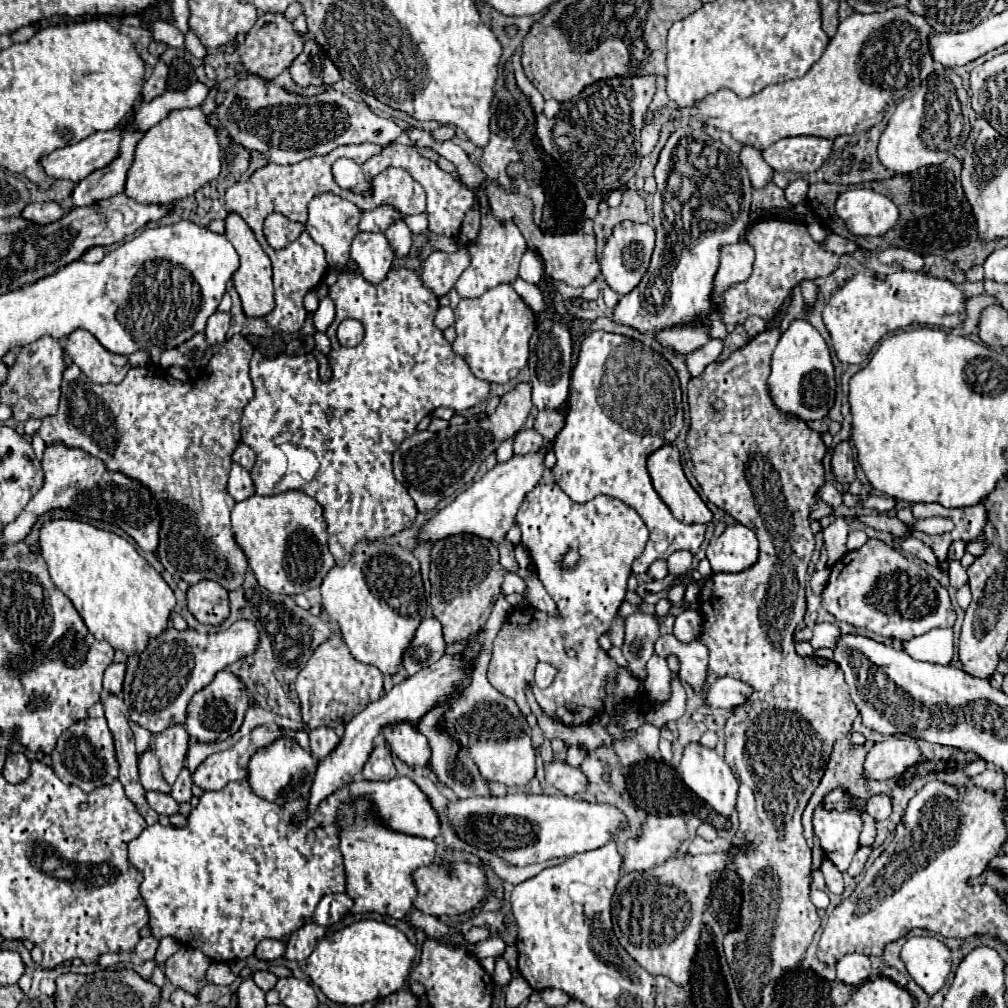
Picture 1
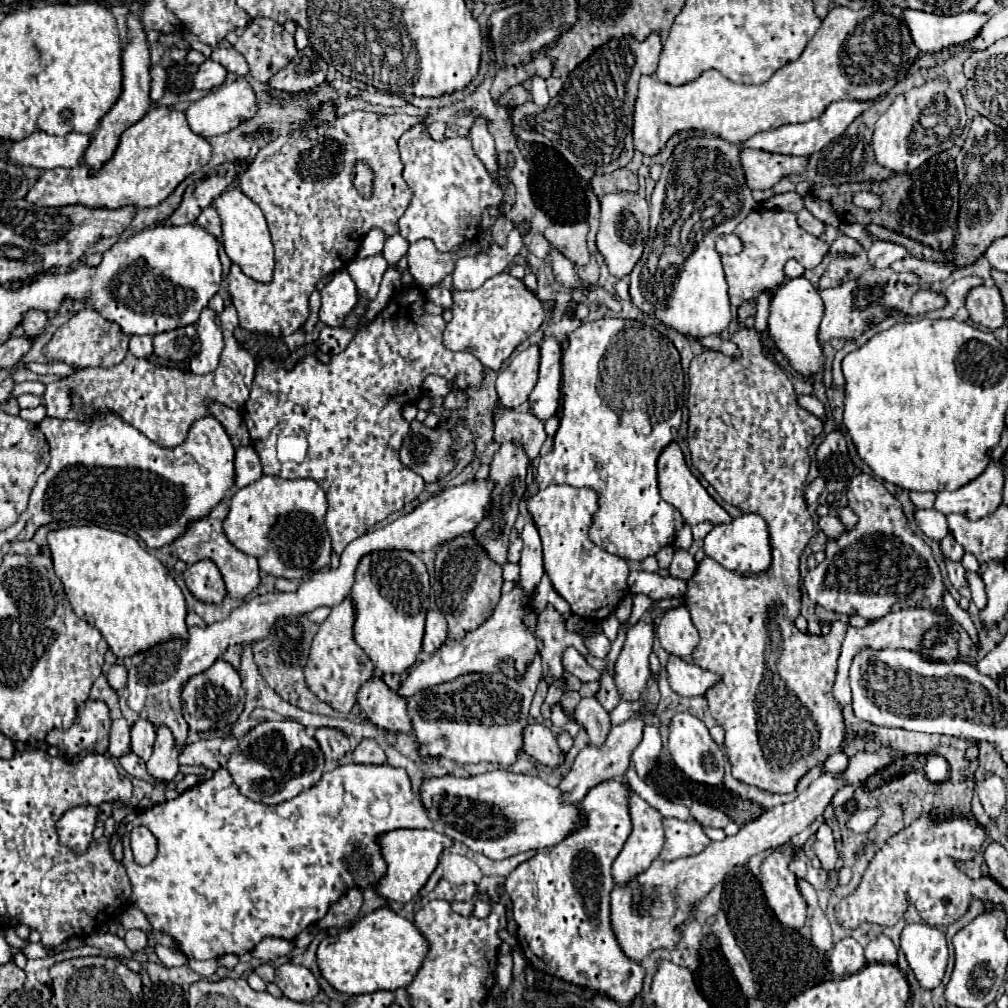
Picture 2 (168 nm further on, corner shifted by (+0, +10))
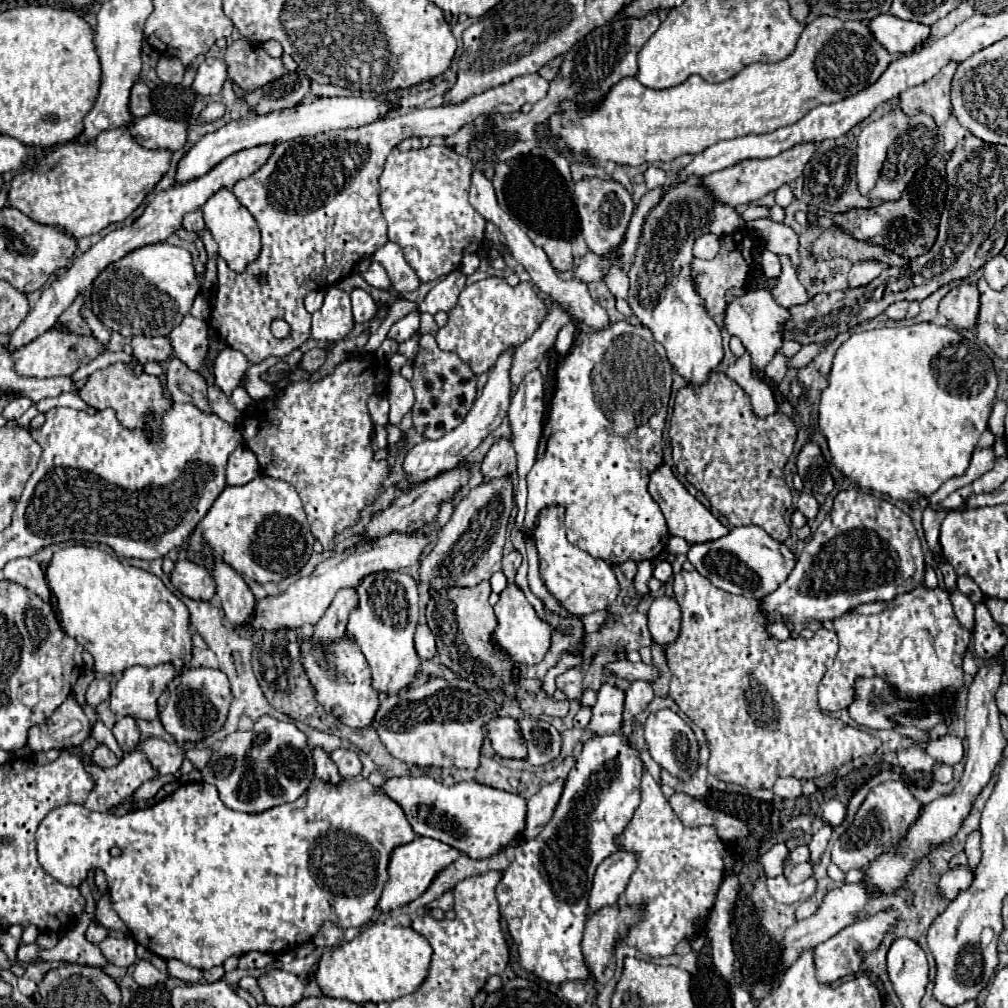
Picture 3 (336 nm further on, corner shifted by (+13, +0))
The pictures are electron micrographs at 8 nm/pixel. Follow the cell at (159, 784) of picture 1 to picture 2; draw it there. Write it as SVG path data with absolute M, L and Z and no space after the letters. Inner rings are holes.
M138 720L132 726L132 752L136 756L140 756L144 762L148 762L148 758L152 756L152 746L154 746L154 726L148 720Z

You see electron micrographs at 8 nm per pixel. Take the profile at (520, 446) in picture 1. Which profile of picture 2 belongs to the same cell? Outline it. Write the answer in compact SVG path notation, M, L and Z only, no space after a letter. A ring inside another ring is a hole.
M506 442L500 446L498 454L494 454L492 458L492 468L490 468L490 478L498 484L494 494L492 494L492 510L490 516L484 518L478 528L474 530L474 536L478 538L480 546L486 548L488 556L498 562L498 564L506 564L506 550L508 550L508 536L512 530L512 524L518 516L518 504L522 500L522 492L524 492L524 478L526 478L526 468L528 468L530 458L524 454L524 446L520 446L520 442Z

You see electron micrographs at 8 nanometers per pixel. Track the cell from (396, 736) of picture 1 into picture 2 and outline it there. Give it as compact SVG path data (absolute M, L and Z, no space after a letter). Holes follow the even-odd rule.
M374 676L358 690L358 706L378 728L396 734L412 734L412 718L408 718L406 700L396 696L380 676Z

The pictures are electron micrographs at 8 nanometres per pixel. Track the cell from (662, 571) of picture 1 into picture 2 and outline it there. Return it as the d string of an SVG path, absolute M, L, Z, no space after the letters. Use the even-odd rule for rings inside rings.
M664 546L656 552L656 560L658 560L658 566L660 568L668 568L670 562L672 562L672 556L674 556L674 548L672 546Z

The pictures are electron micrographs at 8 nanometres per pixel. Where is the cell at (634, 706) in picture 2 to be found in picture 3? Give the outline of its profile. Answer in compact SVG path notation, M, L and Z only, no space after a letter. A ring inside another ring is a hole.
M621 734L589 738L583 744L581 756L565 778L561 798L549 824L537 838L527 840L515 848L515 860L503 872L503 878L497 884L499 908L519 948L521 966L547 982L563 984L575 978L587 978L589 982L593 982L581 954L581 938L587 922L587 898L591 890L591 880L595 868L607 856L617 852L615 836L623 832L635 808L639 806L643 770L645 766L639 758L639 752L629 744L629 740L621 738Z

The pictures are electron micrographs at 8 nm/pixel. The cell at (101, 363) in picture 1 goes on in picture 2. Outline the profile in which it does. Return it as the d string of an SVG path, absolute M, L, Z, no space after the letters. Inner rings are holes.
M86 308L78 314L74 314L64 326L60 326L52 340L46 344L46 356L50 360L58 360L58 362L64 362L68 366L74 366L74 368L112 368L116 364L120 364L124 360L124 356L128 354L128 336L122 334L122 330L104 320L98 312Z

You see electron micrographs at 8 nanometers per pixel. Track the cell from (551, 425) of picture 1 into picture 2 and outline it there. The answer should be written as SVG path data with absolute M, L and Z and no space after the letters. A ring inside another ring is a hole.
M494 404L494 440L498 444L518 440L522 442L526 454L530 458L536 458L540 446L546 440L544 422L536 418L532 412L506 410L500 404Z

